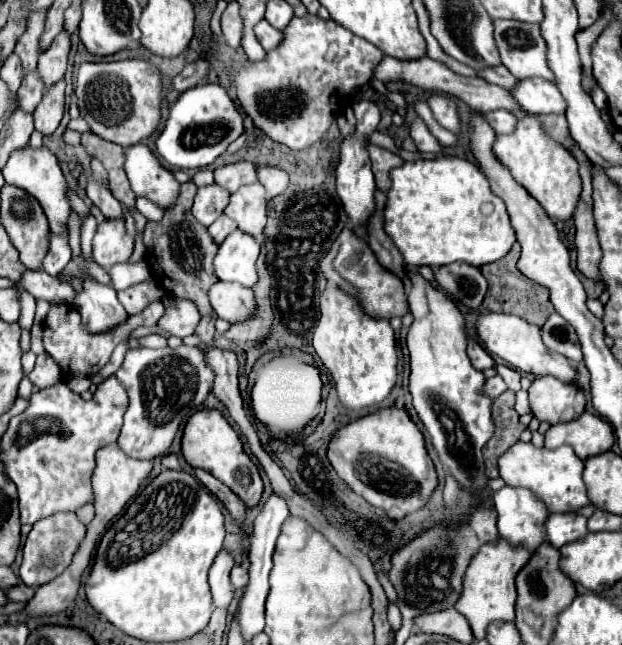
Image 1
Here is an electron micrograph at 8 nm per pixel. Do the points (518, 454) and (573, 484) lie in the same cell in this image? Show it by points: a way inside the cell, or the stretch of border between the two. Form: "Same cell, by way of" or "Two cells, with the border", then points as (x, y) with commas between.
Same cell, by way of (552, 485), (571, 482)

